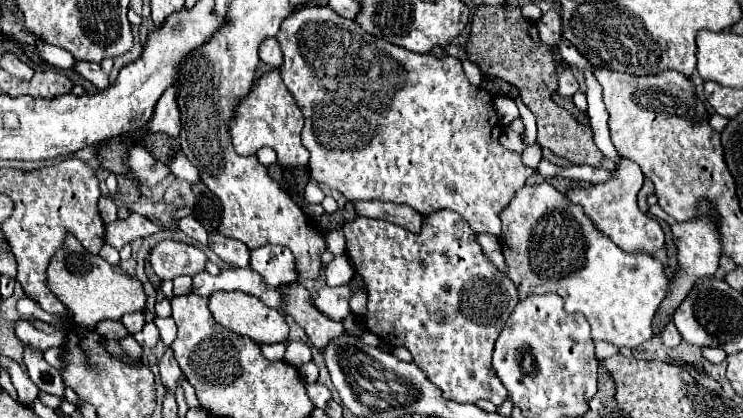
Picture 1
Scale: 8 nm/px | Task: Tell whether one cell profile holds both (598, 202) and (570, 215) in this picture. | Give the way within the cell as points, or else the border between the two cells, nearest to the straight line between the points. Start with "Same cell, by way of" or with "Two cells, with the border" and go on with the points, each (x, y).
Two cells, with the border (564, 193), (570, 204), (582, 207), (584, 214), (592, 220), (595, 229), (598, 229), (604, 236), (610, 238), (614, 244), (617, 244), (624, 251)

